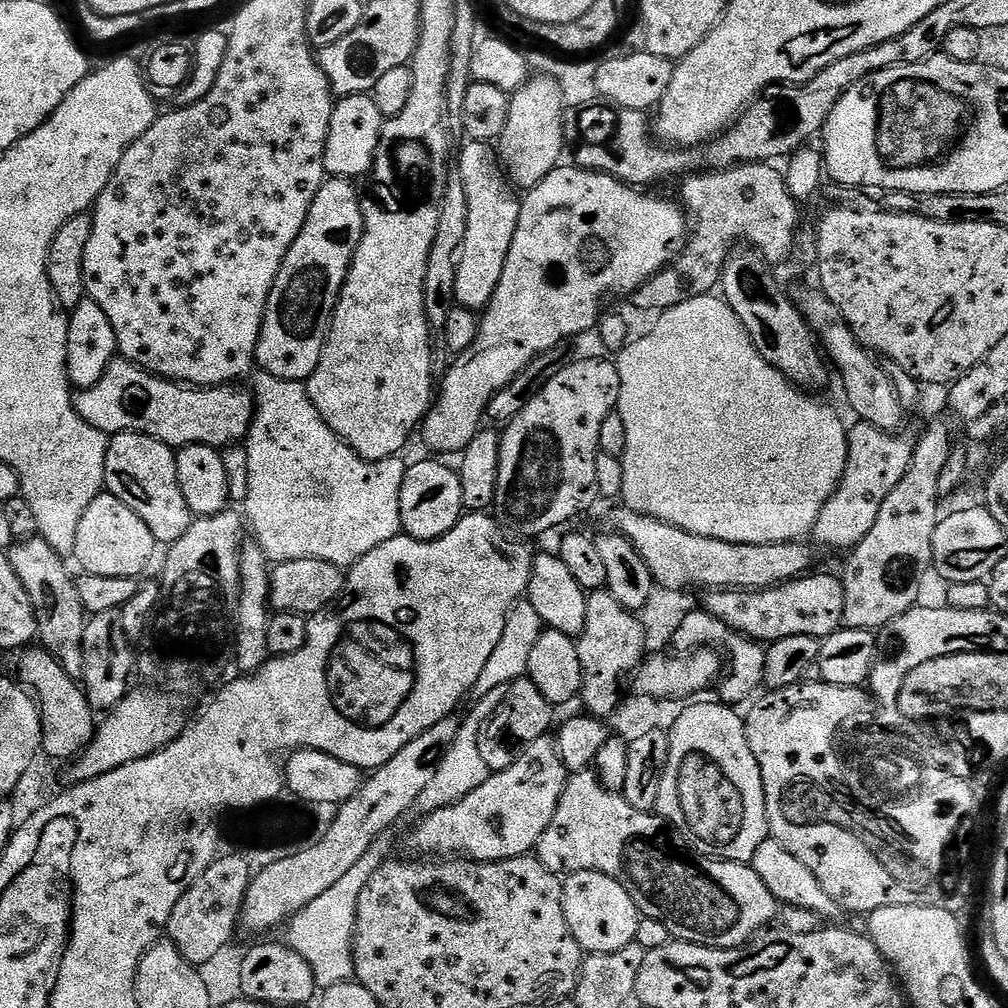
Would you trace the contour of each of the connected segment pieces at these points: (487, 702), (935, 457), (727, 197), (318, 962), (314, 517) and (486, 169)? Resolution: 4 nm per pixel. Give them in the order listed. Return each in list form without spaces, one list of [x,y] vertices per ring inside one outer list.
[[[507,688],[490,690],[490,694],[486,694],[486,698],[477,700],[471,705],[473,708],[469,710],[468,717],[460,720],[458,734],[454,738],[450,750],[446,750],[446,754],[438,766],[438,774],[434,774],[433,780],[422,789],[422,794],[418,794],[415,811],[420,812],[421,817],[442,810],[446,806],[454,806],[462,798],[466,798],[466,794],[478,790],[478,786],[482,786],[482,782],[488,780],[490,773],[486,761],[482,759],[482,754],[478,751],[478,734],[480,727],[488,720],[488,716],[494,714],[494,710],[498,710],[502,698],[506,698],[507,693]]]
[[[932,424],[925,430],[924,434],[915,445],[910,462],[910,470],[906,470],[906,478],[890,490],[890,498],[882,502],[882,510],[878,510],[878,519],[866,538],[851,549],[848,561],[844,564],[844,622],[846,628],[867,628],[869,630],[887,629],[902,614],[917,607],[920,596],[920,587],[924,584],[924,575],[928,568],[933,567],[932,562],[932,539],[936,525],[942,519],[942,512],[939,512],[942,497],[938,490],[938,477],[942,470],[946,470],[946,462],[954,455],[952,448],[952,436],[944,424]]]
[[[761,162],[758,164],[738,164],[735,168],[727,168],[721,172],[701,172],[695,176],[689,176],[679,185],[680,197],[678,197],[679,203],[682,205],[685,213],[690,217],[690,235],[684,245],[683,252],[672,261],[668,267],[662,269],[654,278],[650,278],[646,281],[638,291],[632,293],[630,297],[630,303],[637,308],[640,312],[652,312],[651,314],[659,314],[670,310],[674,306],[682,306],[682,302],[690,302],[690,298],[698,298],[699,296],[706,296],[717,291],[720,283],[720,275],[724,272],[724,266],[728,263],[728,257],[733,255],[735,246],[739,240],[745,240],[749,249],[755,250],[763,259],[767,260],[769,265],[777,266],[787,261],[789,257],[793,255],[796,245],[797,231],[801,227],[802,220],[800,220],[801,205],[797,203],[796,199],[789,194],[787,190],[787,182],[785,177],[782,175],[781,169],[773,166],[768,162]]]
[[[391,835],[379,836],[372,843],[370,850],[354,862],[354,866],[343,878],[338,878],[326,894],[314,898],[310,906],[306,906],[297,916],[293,916],[286,925],[288,937],[286,943],[293,948],[306,962],[310,964],[310,970],[314,972],[314,978],[321,989],[329,988],[335,984],[346,984],[353,979],[352,970],[352,939],[356,933],[356,911],[358,910],[358,898],[366,886],[366,882],[386,863],[386,858],[393,855]]]
[[[257,371],[255,376],[256,381],[250,385],[254,411],[246,437],[248,493],[244,496],[244,508],[248,511],[247,527],[256,535],[255,543],[268,555],[269,561],[321,560],[344,570],[370,554],[370,550],[382,546],[382,542],[401,535],[400,495],[408,464],[400,456],[363,460],[326,426],[301,381],[274,378],[274,374],[262,371]]]
[[[468,140],[465,145],[460,152],[458,179],[464,183],[468,217],[466,238],[458,257],[455,303],[462,308],[483,310],[491,302],[502,278],[502,270],[510,254],[510,242],[514,242],[514,230],[518,226],[521,197],[510,183],[492,144]]]

